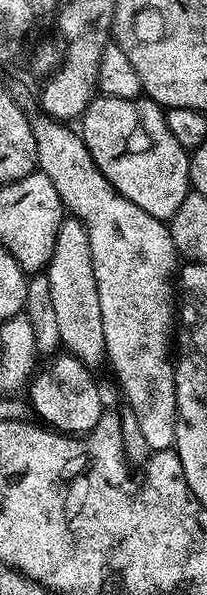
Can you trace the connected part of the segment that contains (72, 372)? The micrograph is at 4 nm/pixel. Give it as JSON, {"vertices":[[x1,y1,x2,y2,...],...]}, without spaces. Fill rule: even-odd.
{"vertices":[[59,352,50,359,52,361,48,366,40,365,34,371,30,379,31,395,29,395,30,404,37,415,40,423,46,424,50,429,72,436,82,436,95,427,105,416,105,407,103,397,99,391,99,382,94,378,92,367,87,366,84,362,75,358,68,352]]}

